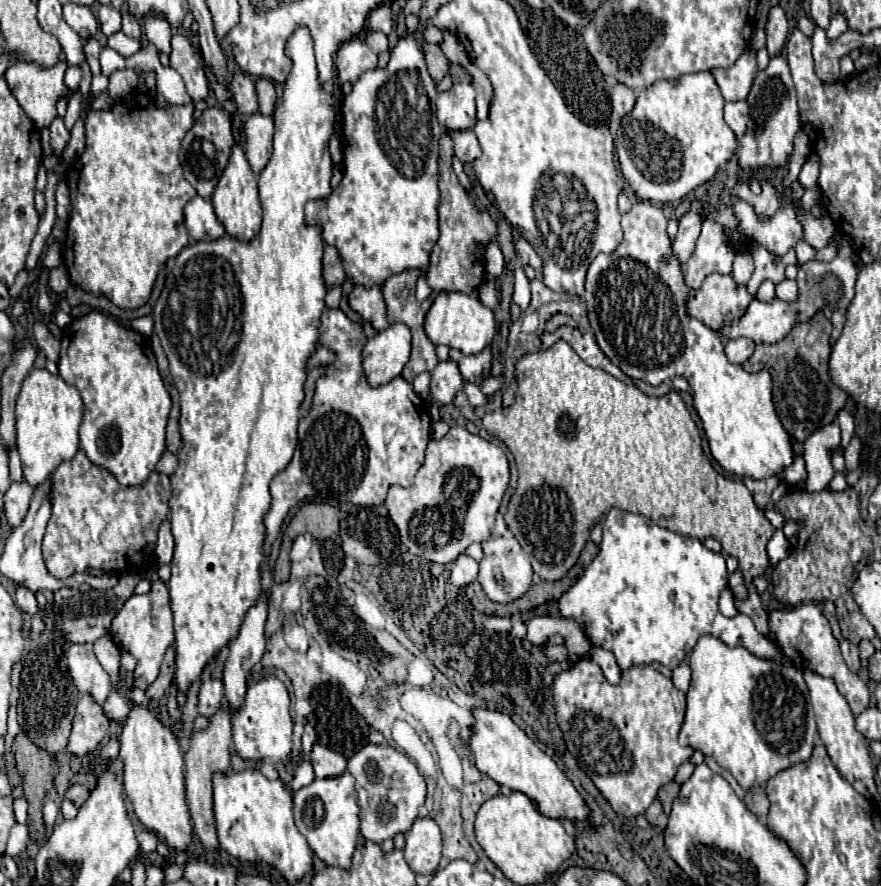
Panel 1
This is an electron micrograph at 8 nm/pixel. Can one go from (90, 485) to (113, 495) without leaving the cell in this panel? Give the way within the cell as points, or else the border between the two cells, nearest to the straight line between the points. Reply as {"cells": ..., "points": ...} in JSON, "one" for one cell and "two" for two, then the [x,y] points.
{"cells":"one","points":[[106,496]]}

